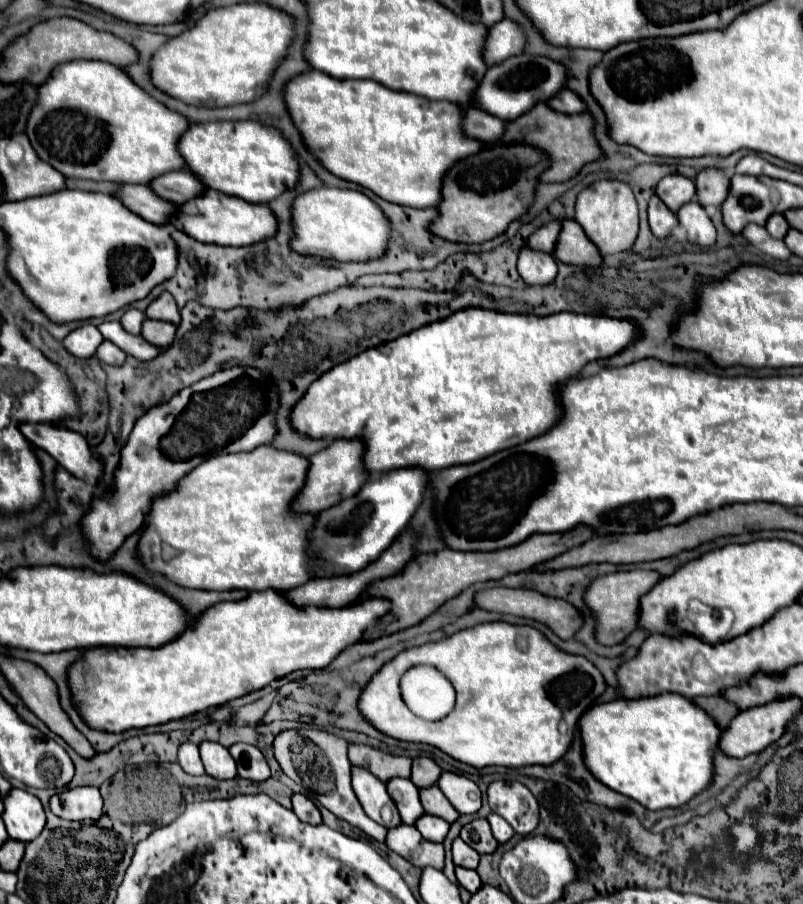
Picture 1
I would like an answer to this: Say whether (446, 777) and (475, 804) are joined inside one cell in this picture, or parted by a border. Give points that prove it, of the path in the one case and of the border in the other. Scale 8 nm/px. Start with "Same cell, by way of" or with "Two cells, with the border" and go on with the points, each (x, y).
Same cell, by way of (464, 800)

